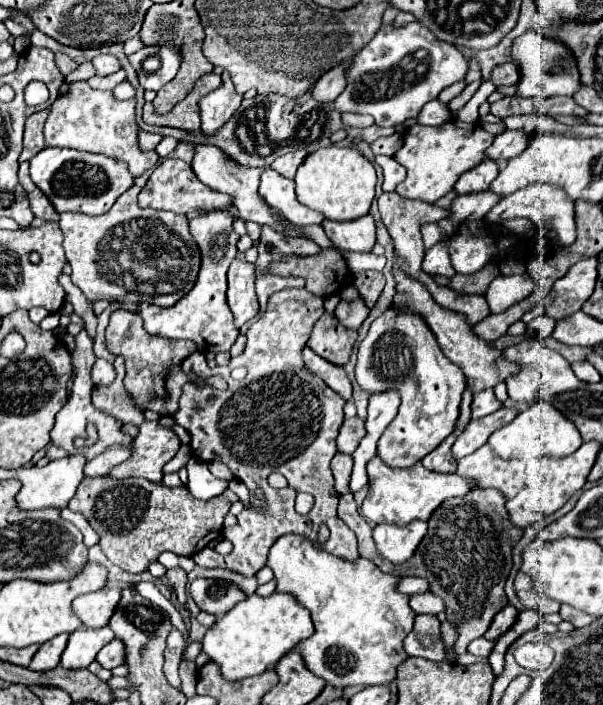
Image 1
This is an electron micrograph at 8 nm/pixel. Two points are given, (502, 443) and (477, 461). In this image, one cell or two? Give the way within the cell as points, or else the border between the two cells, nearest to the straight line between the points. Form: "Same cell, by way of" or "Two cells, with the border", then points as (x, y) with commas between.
Two cells, with the border (487, 443), (490, 445), (490, 448), (494, 451), (494, 454), (498, 455), (498, 458), (503, 458), (506, 460), (524, 460)

